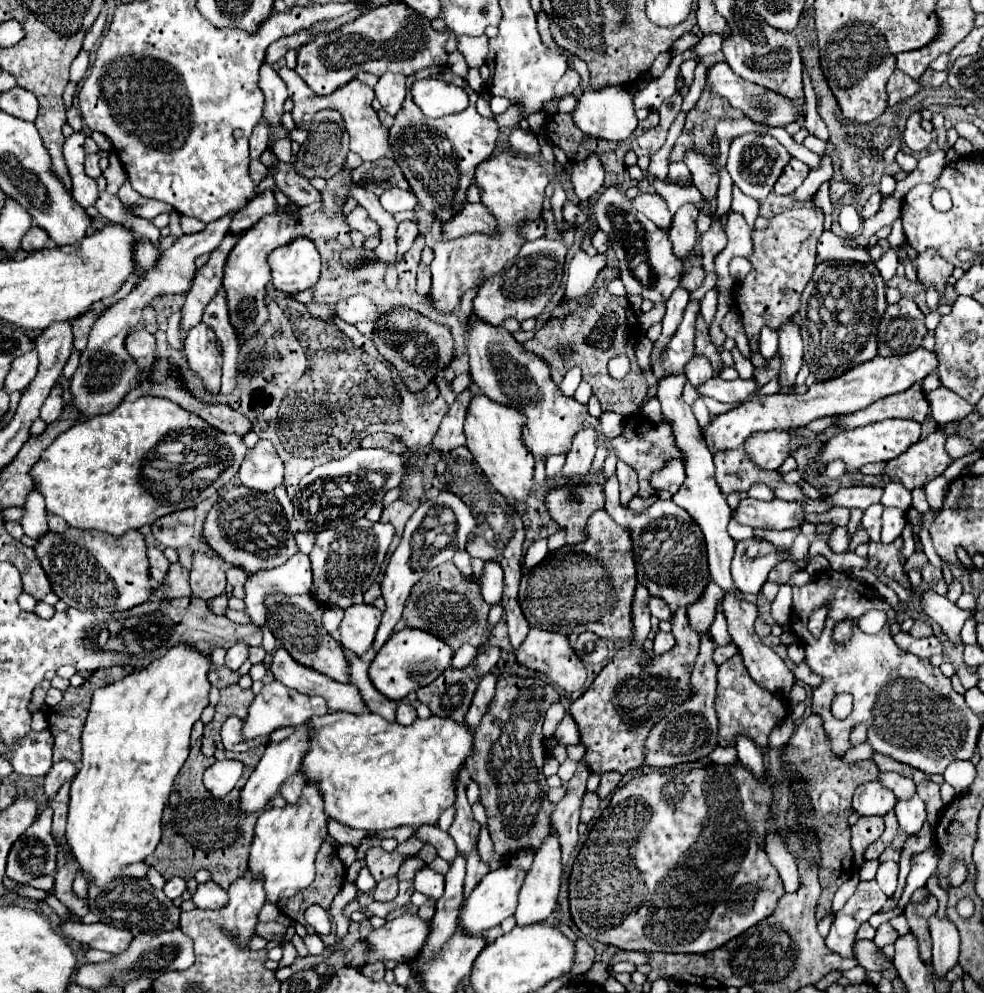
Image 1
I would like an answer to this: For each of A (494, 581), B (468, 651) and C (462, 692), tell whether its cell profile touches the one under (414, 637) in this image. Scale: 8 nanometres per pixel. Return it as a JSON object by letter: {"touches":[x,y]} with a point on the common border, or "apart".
{"A":"apart","B":{"touches":[451,658]},"C":{"touches":[433,680]}}

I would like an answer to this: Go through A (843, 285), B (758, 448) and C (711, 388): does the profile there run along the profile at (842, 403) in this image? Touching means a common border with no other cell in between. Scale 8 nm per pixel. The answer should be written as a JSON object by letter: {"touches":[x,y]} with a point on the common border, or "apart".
{"A":{"touches":[847,370]},"B":{"touches":[765,431]},"C":{"touches":[746,399]}}

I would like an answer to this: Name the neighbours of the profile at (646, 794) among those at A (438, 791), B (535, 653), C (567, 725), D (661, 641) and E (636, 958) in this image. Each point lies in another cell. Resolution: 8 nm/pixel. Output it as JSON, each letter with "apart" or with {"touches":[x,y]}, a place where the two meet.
{"A":"apart","B":"apart","C":"apart","D":"apart","E":{"touches":[633,950]}}

